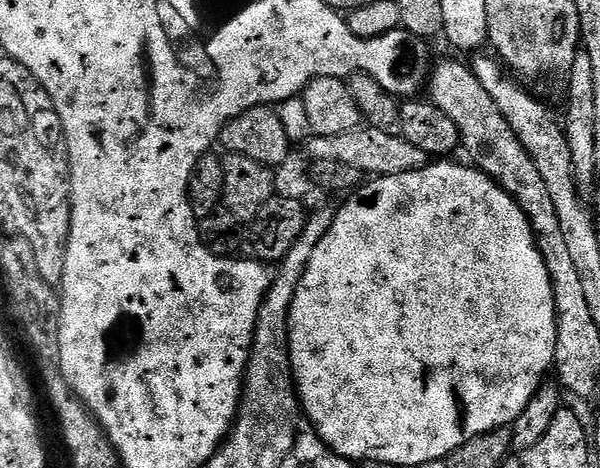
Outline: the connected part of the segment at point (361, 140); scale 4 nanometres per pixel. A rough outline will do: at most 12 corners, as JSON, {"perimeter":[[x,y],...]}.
{"perimeter":[[370,125],[306,140],[308,160],[367,177],[409,173],[429,156]]}

